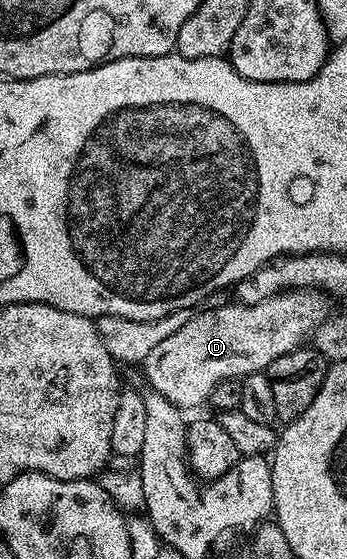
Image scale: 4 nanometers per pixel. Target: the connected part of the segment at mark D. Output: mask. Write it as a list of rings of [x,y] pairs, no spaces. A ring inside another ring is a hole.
[[[290,289],[271,299],[263,299],[263,303],[232,304],[222,303],[216,309],[202,308],[194,312],[192,319],[184,327],[179,327],[175,335],[163,339],[163,343],[159,343],[159,347],[155,347],[155,351],[151,351],[151,355],[147,355],[143,363],[148,388],[159,391],[163,399],[167,399],[182,411],[190,411],[189,409],[195,408],[196,405],[204,406],[215,383],[268,370],[270,363],[279,359],[279,355],[287,355],[292,349],[302,348],[312,338],[313,332],[331,316],[330,298],[319,289]]]

